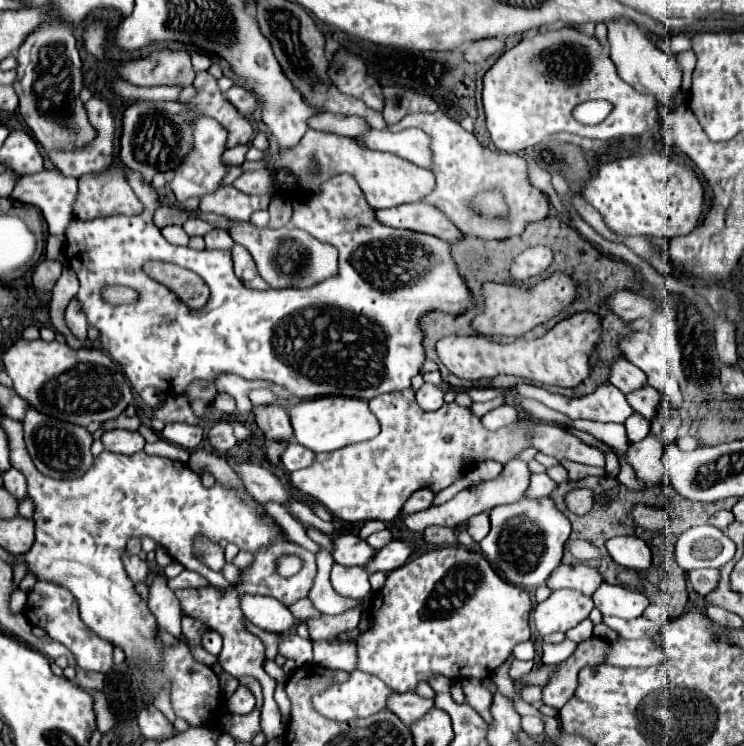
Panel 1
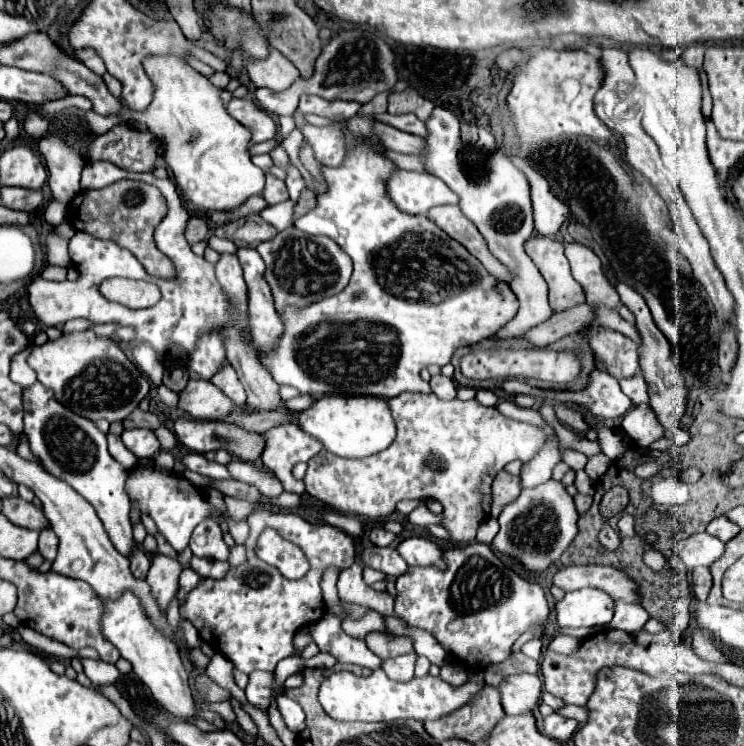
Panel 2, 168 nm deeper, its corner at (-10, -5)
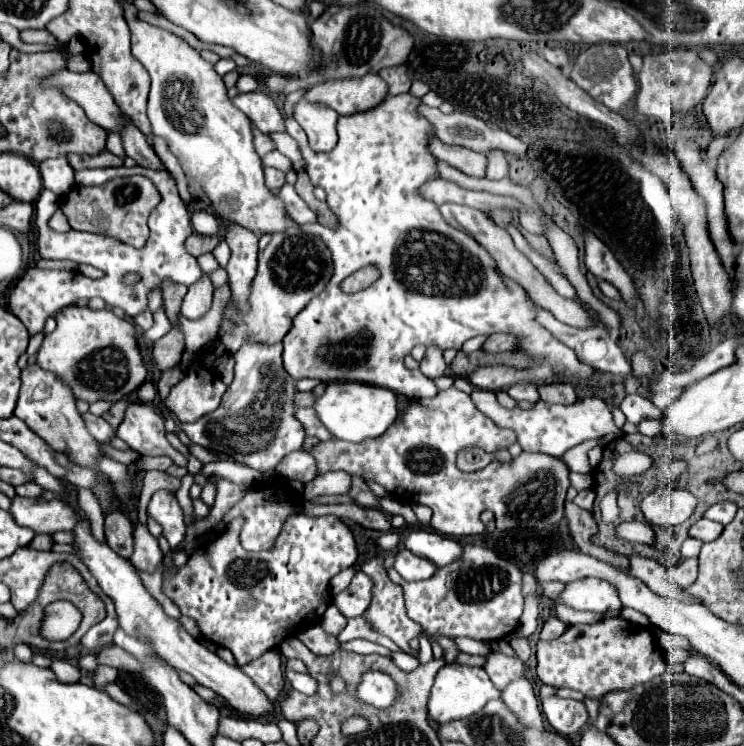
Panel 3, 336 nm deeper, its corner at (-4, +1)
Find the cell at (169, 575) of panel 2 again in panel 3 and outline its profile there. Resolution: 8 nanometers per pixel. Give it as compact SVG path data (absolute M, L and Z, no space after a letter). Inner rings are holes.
M134 520L134 550L130 562L146 572L154 572L162 560L162 552L158 548L158 540L148 532L146 524Z

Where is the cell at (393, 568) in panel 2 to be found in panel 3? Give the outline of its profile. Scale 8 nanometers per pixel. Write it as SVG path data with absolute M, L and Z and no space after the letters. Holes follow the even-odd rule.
M398 550L394 568L406 580L426 580L426 578L430 578L438 570L436 564L426 562L424 558L412 554L410 550Z

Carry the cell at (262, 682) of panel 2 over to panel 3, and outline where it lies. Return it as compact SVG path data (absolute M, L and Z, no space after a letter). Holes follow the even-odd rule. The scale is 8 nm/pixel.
M276 650L262 654L260 658L244 664L240 670L244 670L244 674L248 674L256 682L256 686L260 686L268 694L268 698L276 700L284 694L286 676L280 668L280 656Z

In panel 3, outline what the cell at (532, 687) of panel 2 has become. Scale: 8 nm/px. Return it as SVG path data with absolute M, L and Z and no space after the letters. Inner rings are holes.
M488 652L484 658L486 662L482 668L488 672L494 686L500 690L504 690L504 686L512 682L512 678L518 678L520 674L526 672L526 666L520 658L510 658L504 656L502 652Z

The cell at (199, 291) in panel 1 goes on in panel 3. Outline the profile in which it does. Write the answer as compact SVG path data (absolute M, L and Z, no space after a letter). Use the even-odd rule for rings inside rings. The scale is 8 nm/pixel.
M144 176L114 178L102 186L74 186L62 200L62 210L74 230L86 230L96 234L114 236L134 248L142 248L148 240L148 216L150 210L160 202L158 190Z

